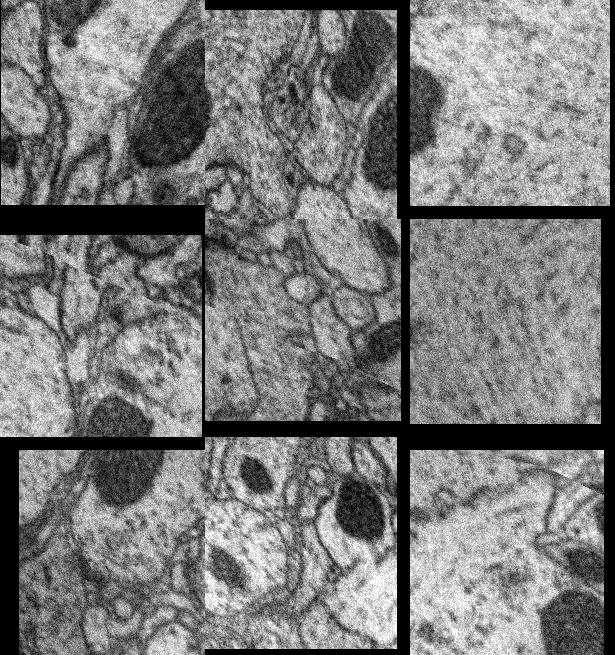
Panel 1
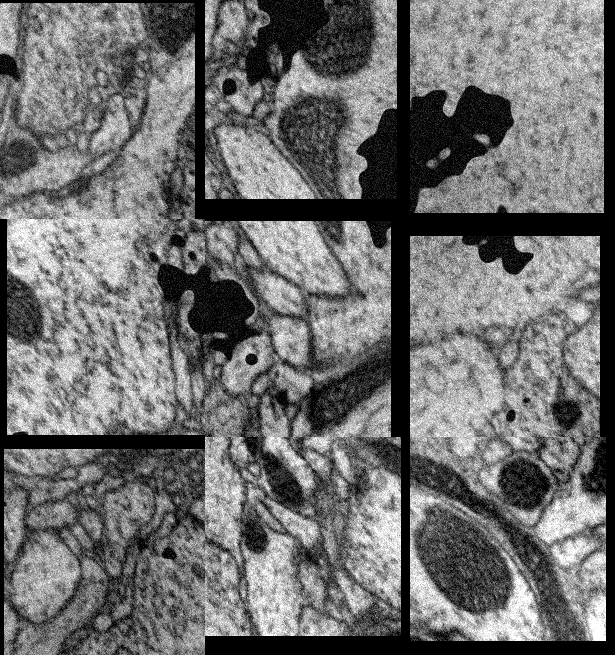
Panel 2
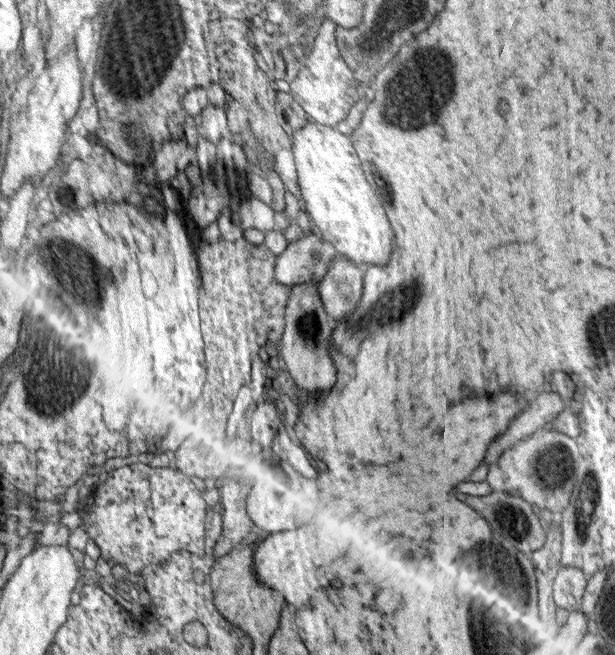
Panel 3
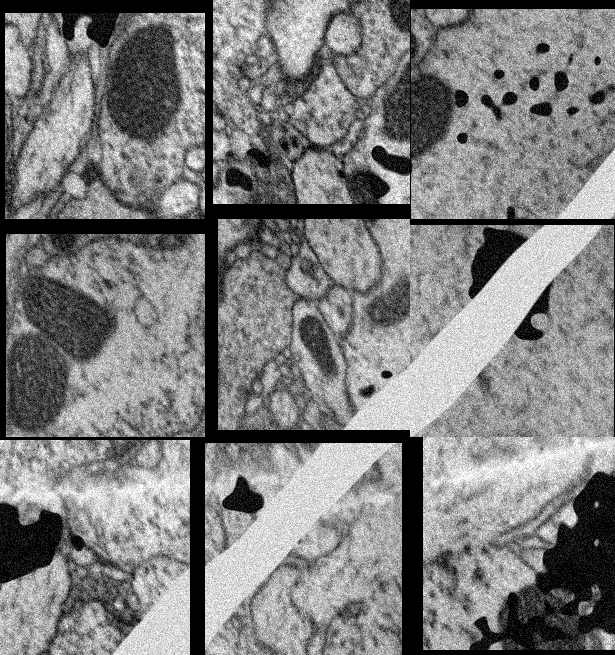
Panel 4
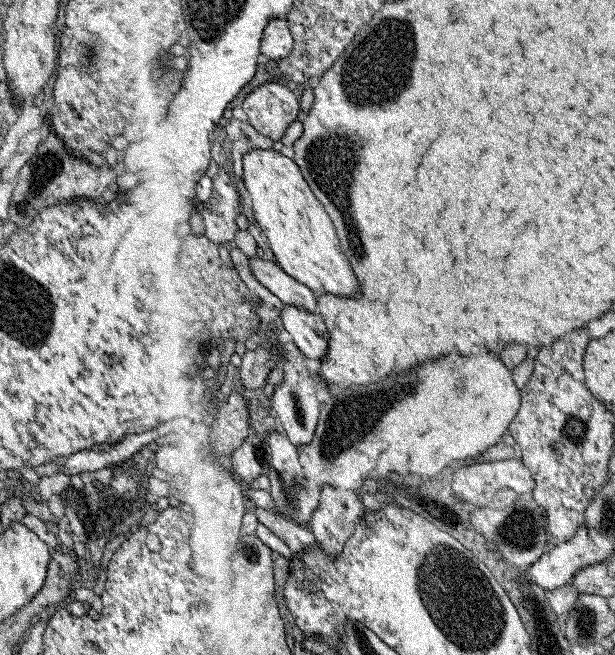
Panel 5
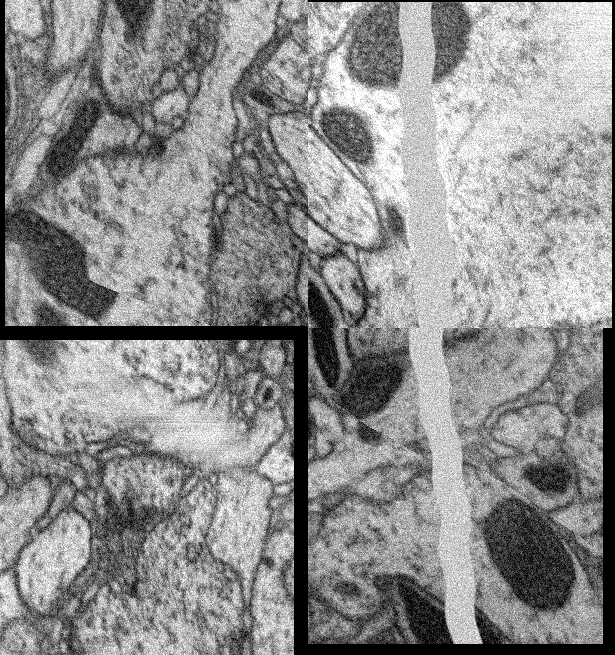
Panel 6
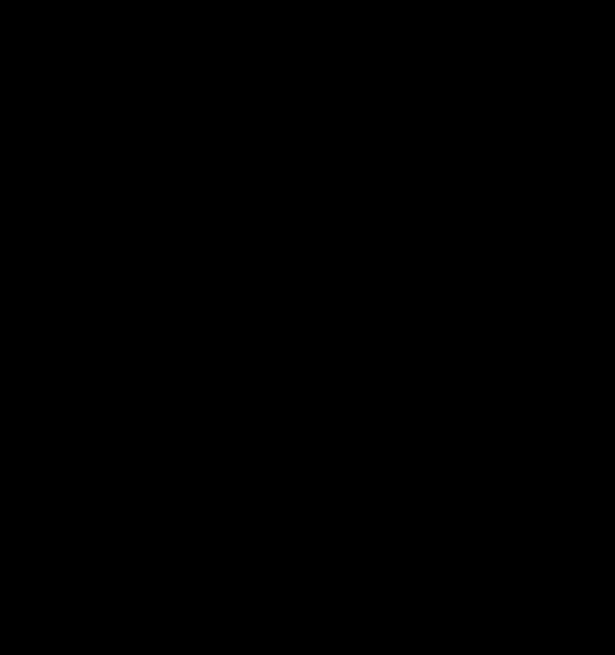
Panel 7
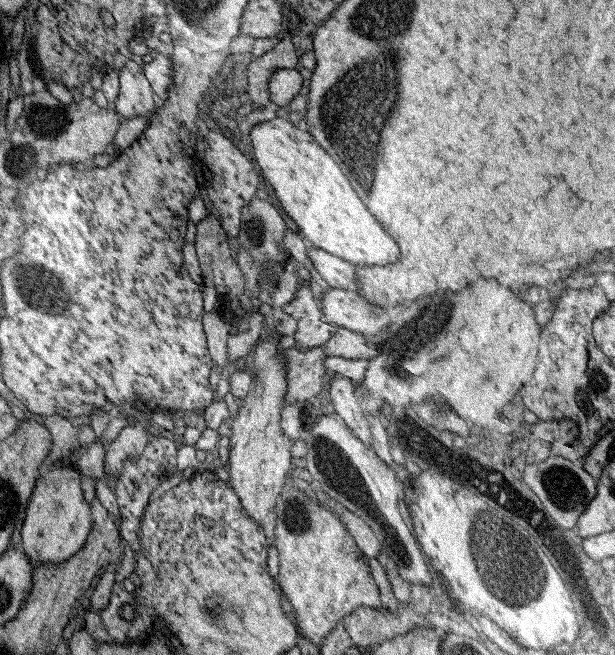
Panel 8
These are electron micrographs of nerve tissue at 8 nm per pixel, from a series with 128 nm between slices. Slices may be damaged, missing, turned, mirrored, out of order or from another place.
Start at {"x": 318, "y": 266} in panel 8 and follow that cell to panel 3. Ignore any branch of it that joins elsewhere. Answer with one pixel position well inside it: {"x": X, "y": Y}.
{"x": 298, "y": 262}

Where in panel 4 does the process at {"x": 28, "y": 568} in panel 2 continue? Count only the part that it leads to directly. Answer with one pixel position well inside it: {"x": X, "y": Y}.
{"x": 30, "y": 597}

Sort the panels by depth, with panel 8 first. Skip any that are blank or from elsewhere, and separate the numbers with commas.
8, 2, 5, 6, 4, 3, 1

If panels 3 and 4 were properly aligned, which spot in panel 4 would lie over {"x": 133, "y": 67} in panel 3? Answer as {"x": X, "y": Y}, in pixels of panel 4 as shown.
{"x": 146, "y": 122}

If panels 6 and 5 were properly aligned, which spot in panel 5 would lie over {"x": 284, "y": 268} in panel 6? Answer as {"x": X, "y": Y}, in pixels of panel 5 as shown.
{"x": 239, "y": 318}

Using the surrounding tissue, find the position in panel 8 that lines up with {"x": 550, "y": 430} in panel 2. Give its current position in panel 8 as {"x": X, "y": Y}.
{"x": 580, "y": 409}

